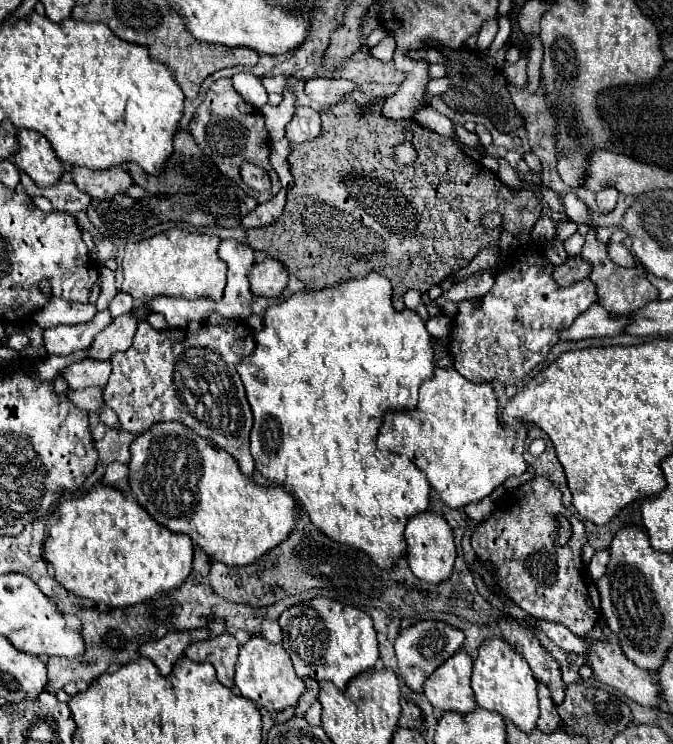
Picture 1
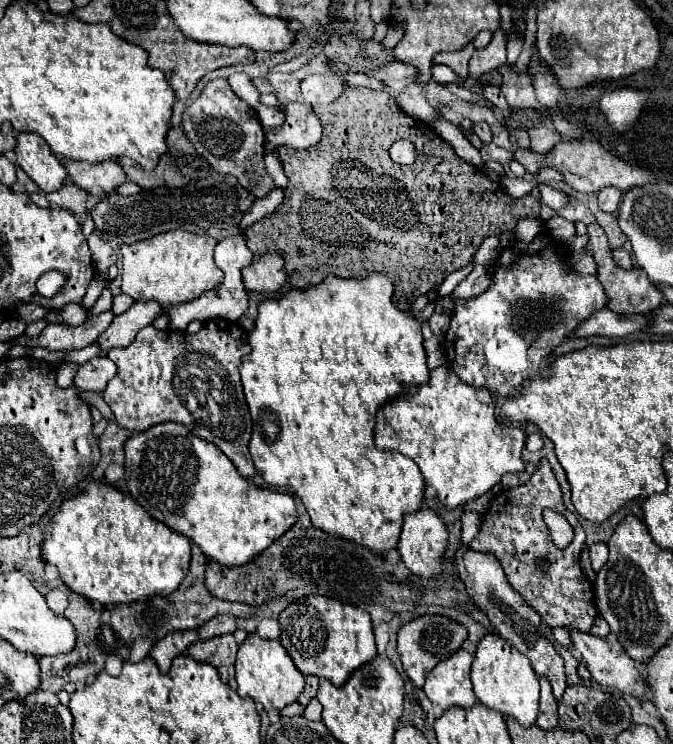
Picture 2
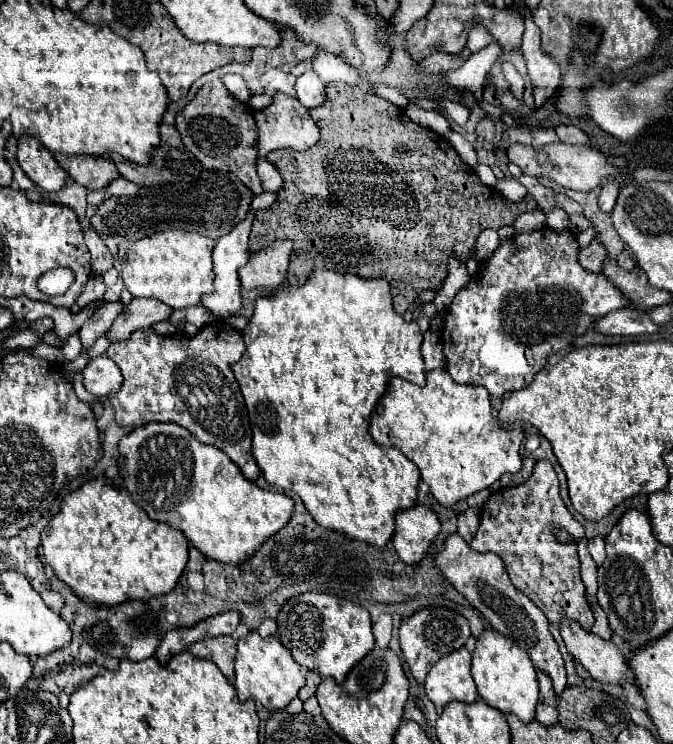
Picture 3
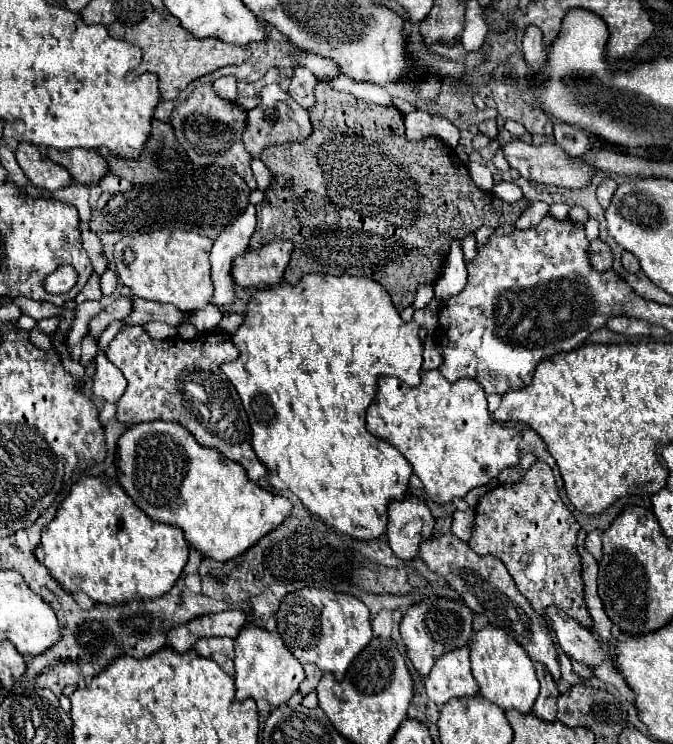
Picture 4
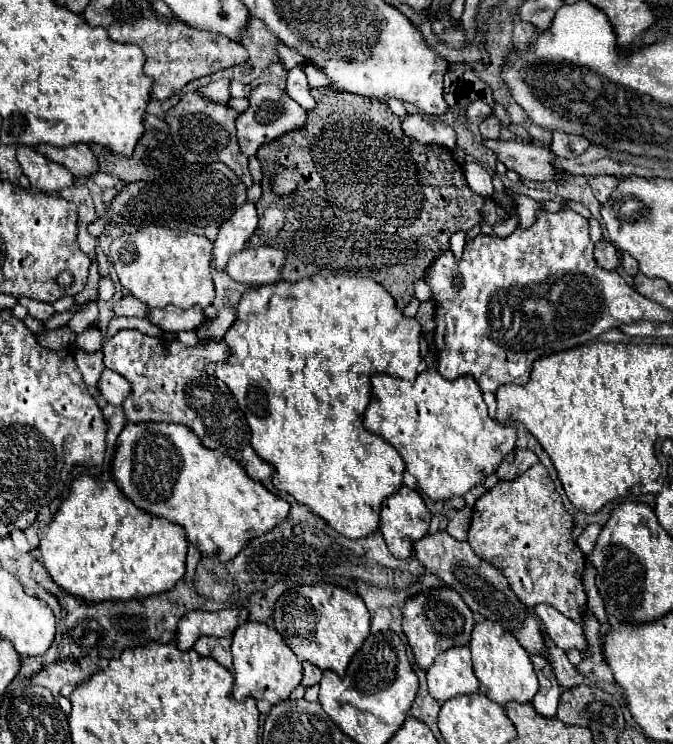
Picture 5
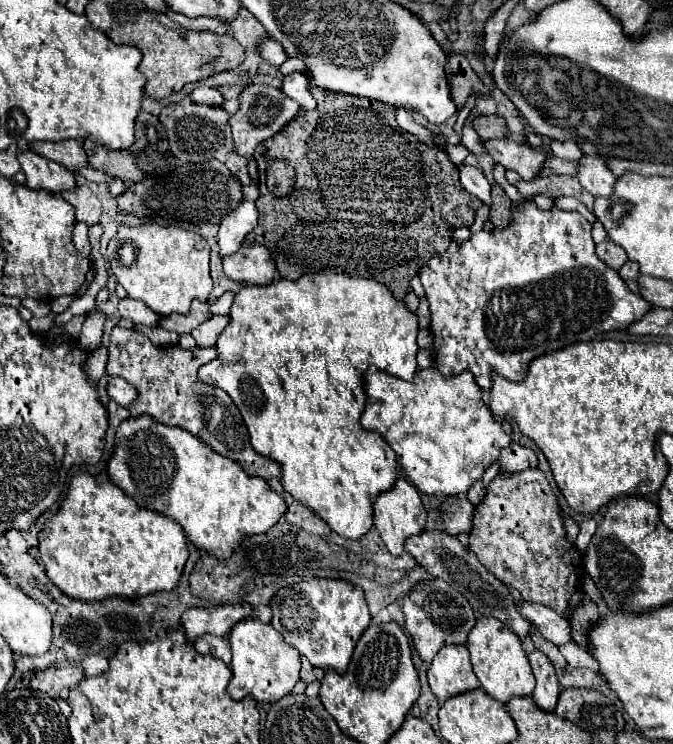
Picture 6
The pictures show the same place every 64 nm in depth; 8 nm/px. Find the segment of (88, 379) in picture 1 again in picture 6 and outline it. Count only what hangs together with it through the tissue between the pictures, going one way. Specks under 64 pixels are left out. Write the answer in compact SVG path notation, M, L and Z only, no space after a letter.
M118 376L110 378L108 394L112 396L112 400L116 400L124 408L128 408L128 404L132 404L132 400L136 400L136 390L132 388L132 384L128 384L126 380L122 380Z

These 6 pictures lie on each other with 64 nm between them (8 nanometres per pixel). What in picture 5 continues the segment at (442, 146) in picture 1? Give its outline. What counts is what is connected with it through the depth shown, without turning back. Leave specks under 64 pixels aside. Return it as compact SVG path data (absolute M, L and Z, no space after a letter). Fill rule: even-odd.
M312 88L312 96L316 100L320 100L320 108L314 108L308 112L308 120L306 120L306 126L296 130L296 132L288 132L288 136L280 136L280 140L272 142L272 144L264 144L264 148L260 148L260 152L256 154L256 158L260 160L262 164L262 172L264 172L264 178L262 178L262 198L256 202L256 210L258 210L258 228L254 232L254 236L250 238L248 244L252 244L254 248L258 246L276 246L276 248L282 248L284 254L286 254L286 262L284 262L284 268L282 268L282 280L288 280L288 282L296 282L300 278L306 278L306 276L312 276L312 274L346 274L346 276L368 276L368 278L374 278L378 284L382 284L390 294L392 298L396 300L398 308L402 310L414 296L414 280L418 278L424 278L428 266L432 264L432 260L436 260L436 256L444 254L448 250L448 240L454 232L462 230L462 232L468 232L472 226L480 224L480 216L478 212L484 208L484 224L494 224L496 220L504 220L506 218L506 212L498 206L498 212L496 212L496 204L492 200L486 200L486 198L480 198L476 194L470 192L466 180L464 180L464 174L462 174L462 166L456 164L452 152L444 146L438 146L438 144L420 144L412 138L408 138L404 134L404 130L400 128L400 120L390 112L390 108L376 100L376 98L362 98L362 96L356 96L356 94L348 94L348 92L332 92L332 88ZM310 134L320 134L322 136L322 162L320 162L320 168L314 170L314 144L312 144L312 136Z

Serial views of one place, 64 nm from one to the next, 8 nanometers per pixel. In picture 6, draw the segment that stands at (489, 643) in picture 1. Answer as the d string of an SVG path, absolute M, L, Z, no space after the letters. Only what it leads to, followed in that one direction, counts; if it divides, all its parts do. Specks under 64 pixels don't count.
M486 616L476 620L472 632L468 634L466 646L470 650L474 674L480 680L480 686L492 698L496 698L500 702L508 702L512 696L530 696L532 694L536 680L532 676L528 656L524 654L524 650L520 646L520 638L510 628L500 624L500 620L486 618Z

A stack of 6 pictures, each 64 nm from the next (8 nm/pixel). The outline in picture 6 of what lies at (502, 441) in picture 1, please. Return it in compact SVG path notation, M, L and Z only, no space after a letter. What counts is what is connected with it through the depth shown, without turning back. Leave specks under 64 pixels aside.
M368 368L364 372L364 392L366 408L362 412L360 424L366 430L380 432L390 448L398 456L398 464L406 472L408 480L424 494L466 494L468 488L482 478L484 470L500 458L500 450L510 446L510 430L498 424L488 406L482 400L482 390L476 386L472 372L462 372L460 376L442 376L436 368L418 370L412 382L394 378L378 368Z

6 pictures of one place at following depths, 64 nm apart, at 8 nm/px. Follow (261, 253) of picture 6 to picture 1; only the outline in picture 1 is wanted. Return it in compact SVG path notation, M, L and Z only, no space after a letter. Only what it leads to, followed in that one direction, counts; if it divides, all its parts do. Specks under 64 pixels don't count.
M264 258L262 262L256 262L252 266L252 272L248 272L248 282L252 294L268 298L278 296L288 284L288 270L278 260Z

